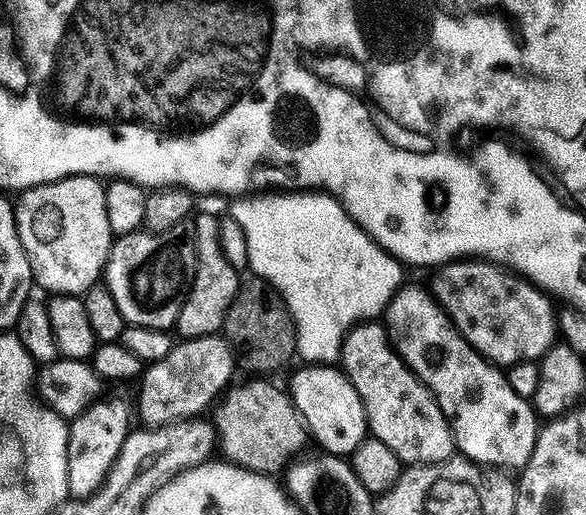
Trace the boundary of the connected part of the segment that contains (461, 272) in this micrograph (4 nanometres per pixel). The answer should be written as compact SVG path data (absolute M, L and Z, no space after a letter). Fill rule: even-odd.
M474 259L444 265L434 276L437 277L433 280L431 291L441 309L453 319L453 324L463 334L463 338L467 338L470 346L490 364L495 364L502 370L510 370L516 364L529 364L532 360L540 362L553 345L558 343L559 312L558 309L553 309L554 301L524 276L510 272L499 264Z

